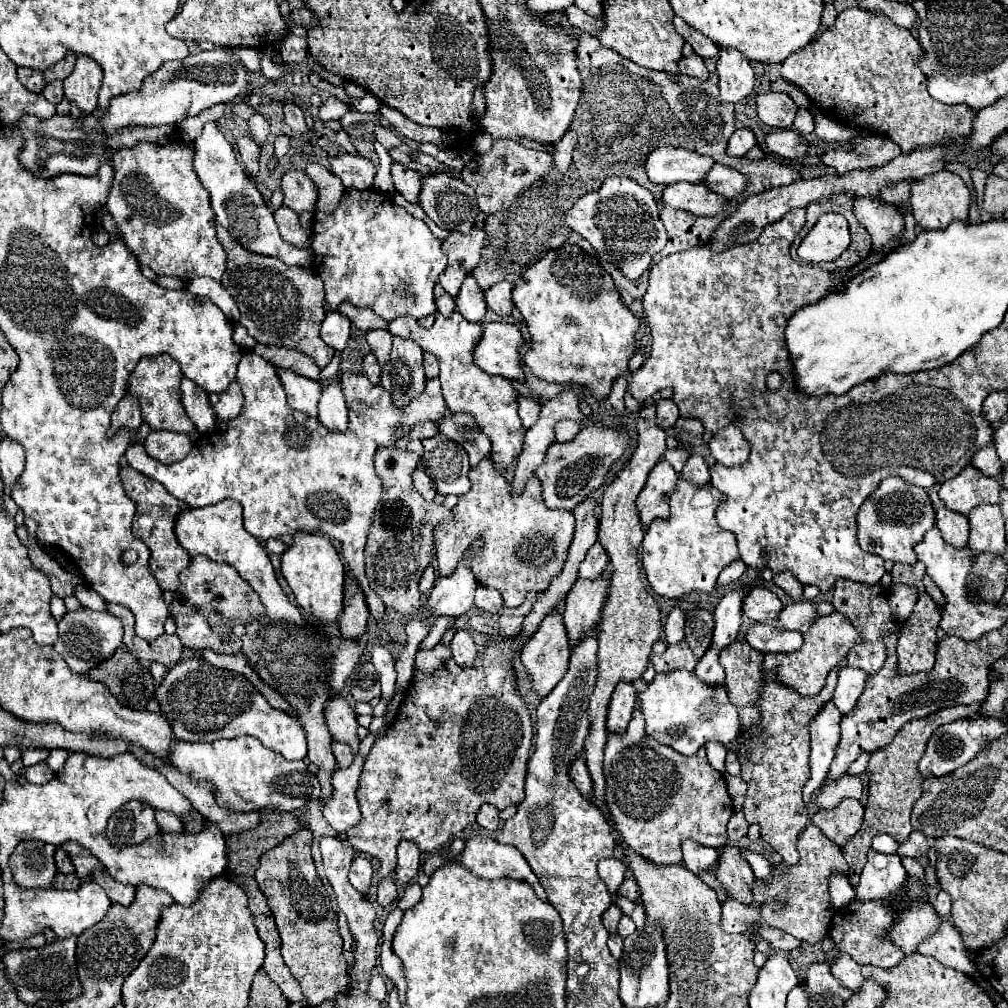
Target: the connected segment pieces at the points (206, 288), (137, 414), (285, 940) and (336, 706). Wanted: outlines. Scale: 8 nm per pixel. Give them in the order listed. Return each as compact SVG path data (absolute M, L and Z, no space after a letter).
M201 277L201 279L193 279L187 289L195 295L201 295L201 297L207 297L211 299L233 323L239 321L239 309L235 305L235 301L229 297L229 293L221 287L219 281L215 279L209 279L209 277Z
M125 395L119 405L115 407L113 415L111 415L111 431L117 431L121 427L129 427L129 429L137 429L143 423L141 417L141 407L139 407L139 399L133 395Z
M307 827L289 835L283 843L263 853L255 879L259 889L267 895L269 909L275 917L281 935L281 953L291 975L301 985L307 1005L335 999L347 989L347 963L343 959L341 935L337 931L337 911L317 877L311 857L313 835Z
M341 695L333 697L327 703L325 719L327 719L327 729L333 737L333 741L351 745L353 755L357 755L359 753L359 743L361 743L361 739L357 735L359 723L357 723L357 717L355 717L353 709L347 705L347 701Z

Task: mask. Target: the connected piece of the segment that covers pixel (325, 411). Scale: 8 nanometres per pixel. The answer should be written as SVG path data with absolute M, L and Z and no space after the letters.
M333 379L331 385L321 395L319 421L331 431L341 431L341 433L347 431L349 425L347 407L345 407L345 397L337 385L337 379Z

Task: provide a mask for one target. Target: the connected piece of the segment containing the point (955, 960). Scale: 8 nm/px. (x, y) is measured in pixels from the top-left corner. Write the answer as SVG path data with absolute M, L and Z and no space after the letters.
M941 919L939 931L921 943L917 953L929 955L929 957L937 959L939 963L943 963L945 967L963 971L971 977L979 975L979 971L975 969L975 963L971 961L971 957L967 953L967 947L965 947L959 931L947 919Z

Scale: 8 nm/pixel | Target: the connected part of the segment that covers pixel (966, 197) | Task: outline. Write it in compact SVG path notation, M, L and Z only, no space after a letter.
M939 171L939 173L931 173L923 179L911 181L911 199L909 201L911 201L913 217L923 229L945 229L955 219L967 221L971 195L959 175L955 175L951 171Z

